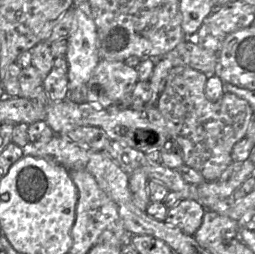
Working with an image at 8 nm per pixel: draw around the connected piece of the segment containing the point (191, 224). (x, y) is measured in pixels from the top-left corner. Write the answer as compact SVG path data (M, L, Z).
M181 200L167 212L164 222L184 234L194 236L200 228L206 210L194 200Z

